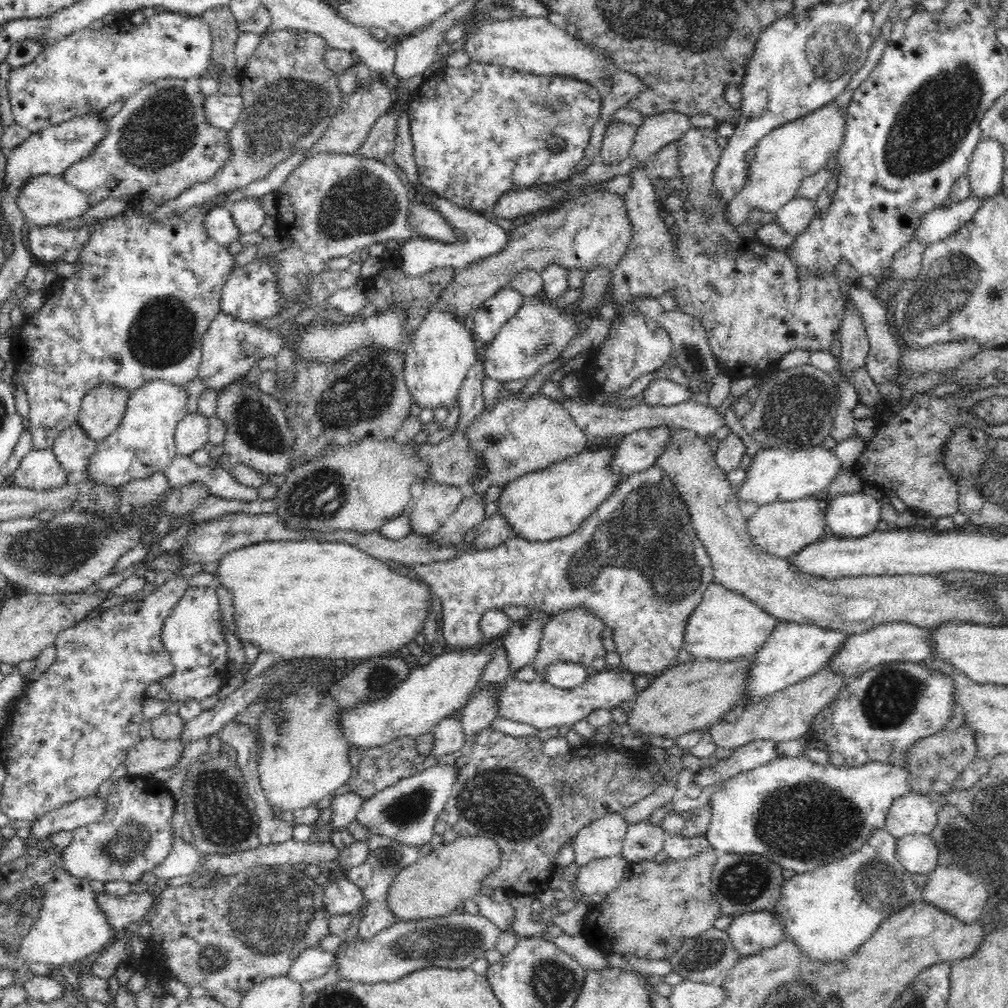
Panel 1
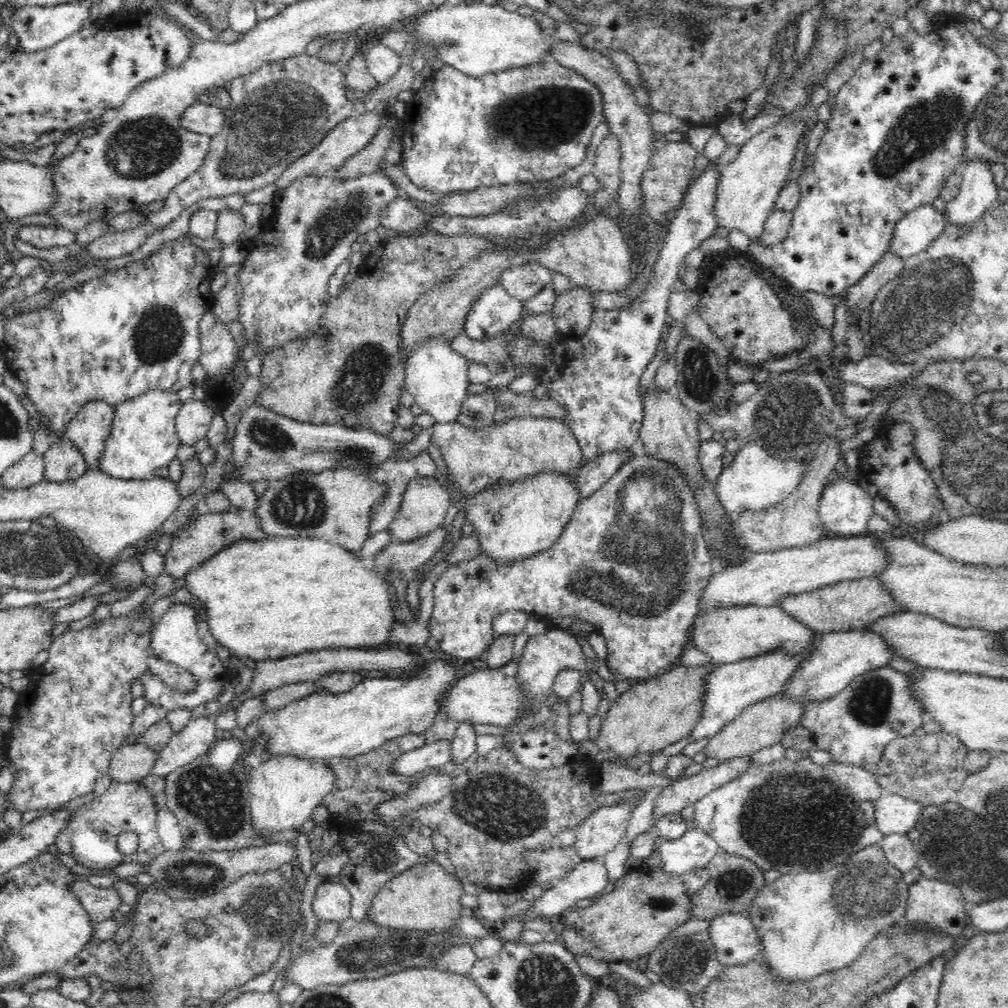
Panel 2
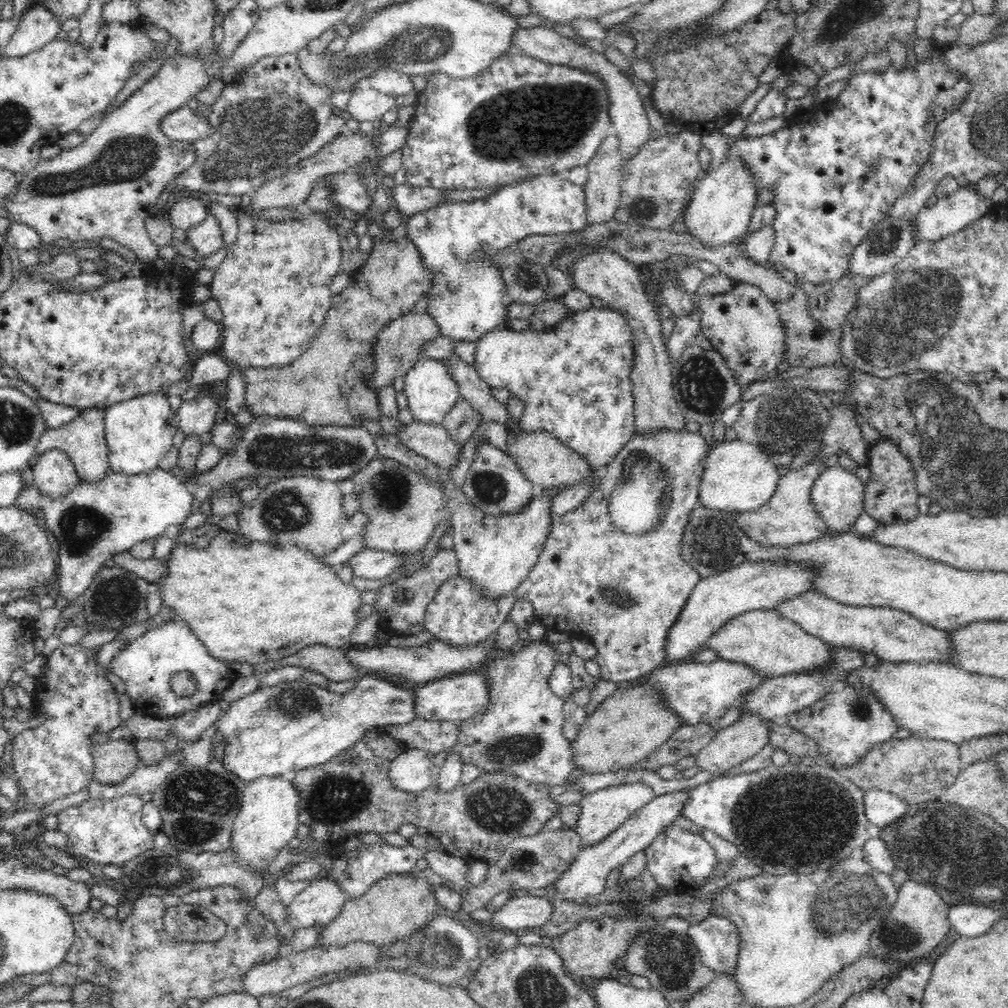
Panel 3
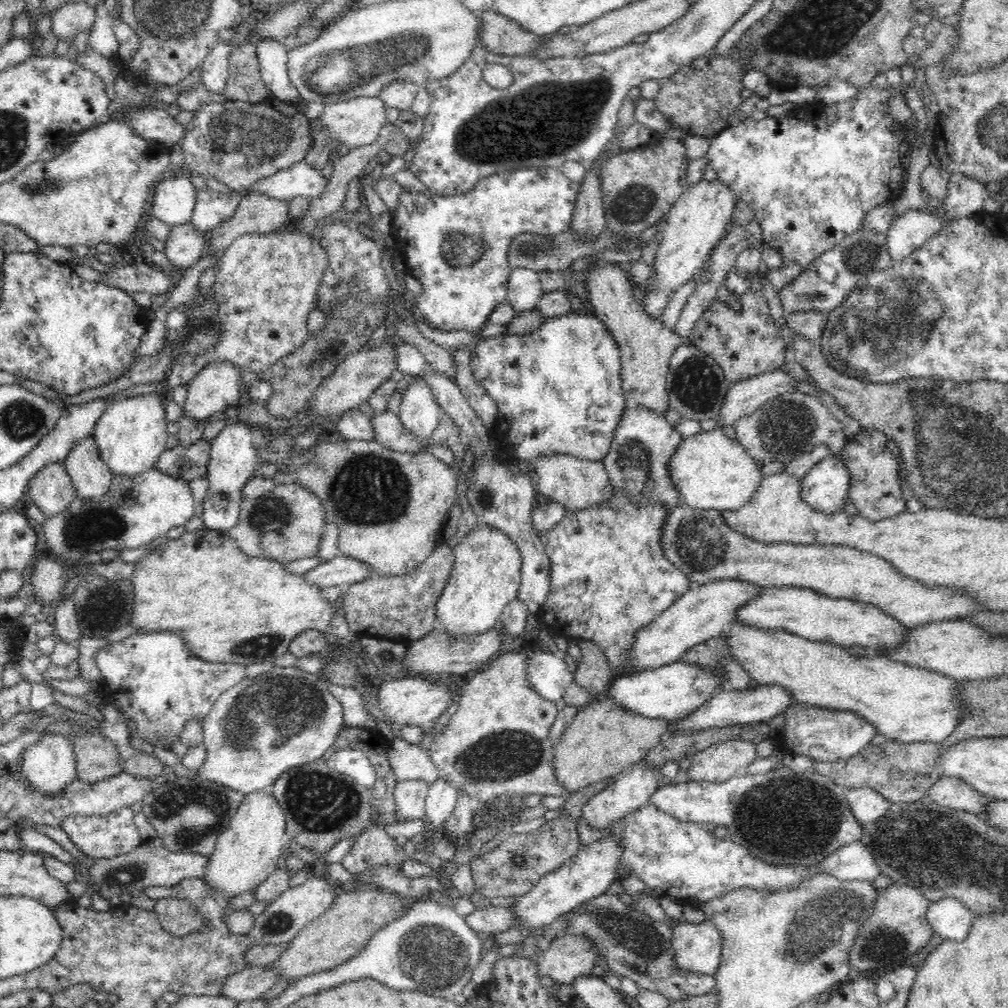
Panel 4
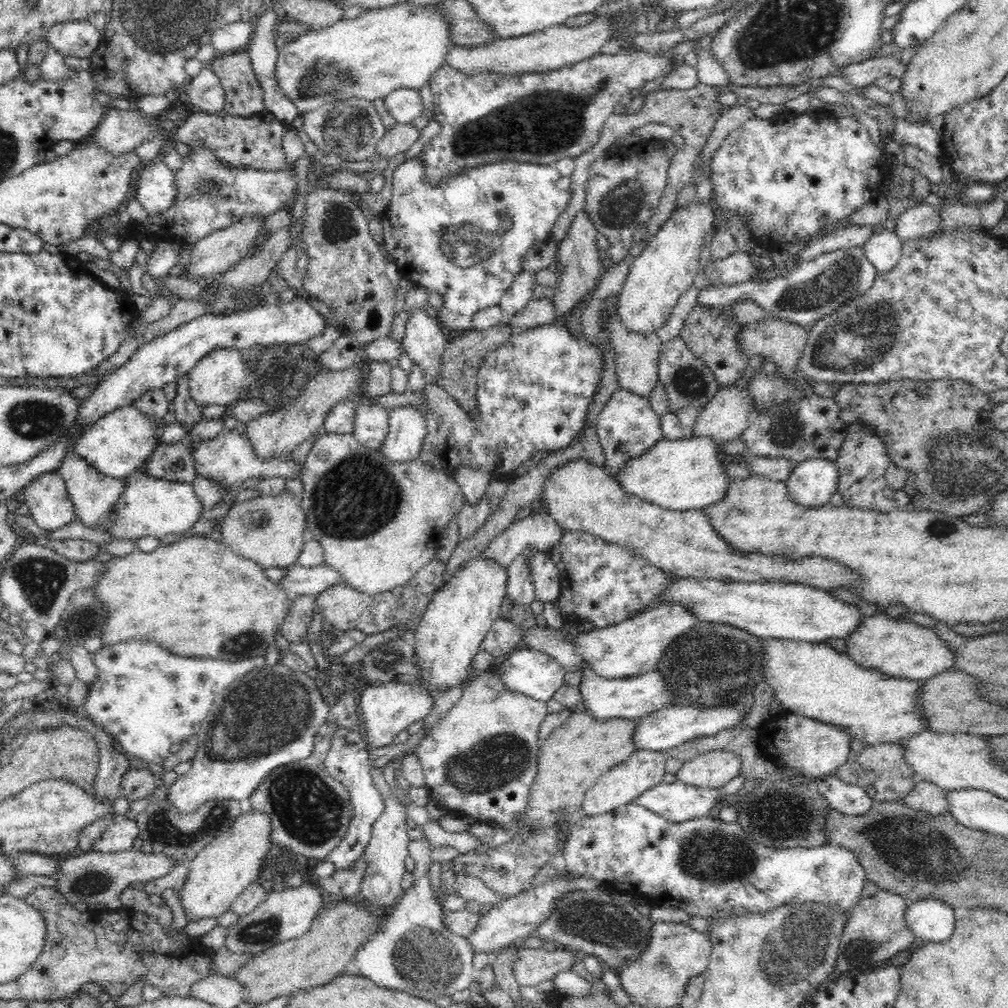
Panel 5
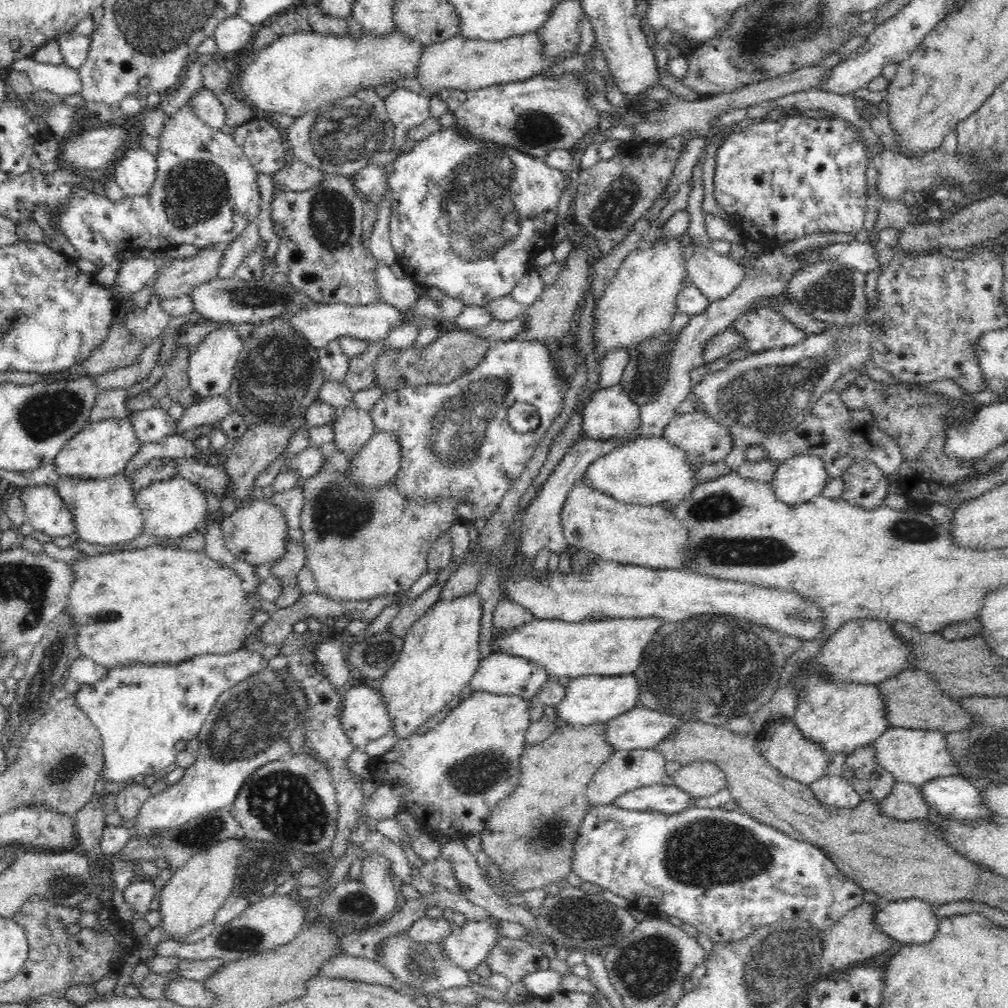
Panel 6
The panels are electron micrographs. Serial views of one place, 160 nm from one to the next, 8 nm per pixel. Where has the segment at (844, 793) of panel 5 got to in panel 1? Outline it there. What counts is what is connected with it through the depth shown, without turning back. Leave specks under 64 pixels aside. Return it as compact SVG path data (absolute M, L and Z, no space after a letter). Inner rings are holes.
M908 793L890 805L885 829L896 838L906 834L929 834L937 823L936 810L929 797Z

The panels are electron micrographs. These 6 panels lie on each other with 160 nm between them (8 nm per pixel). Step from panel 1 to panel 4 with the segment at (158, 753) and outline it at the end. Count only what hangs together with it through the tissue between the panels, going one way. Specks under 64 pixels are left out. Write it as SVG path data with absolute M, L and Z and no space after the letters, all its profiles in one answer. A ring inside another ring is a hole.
M73 734L77 778L98 782L123 772L123 763L114 743L101 734Z

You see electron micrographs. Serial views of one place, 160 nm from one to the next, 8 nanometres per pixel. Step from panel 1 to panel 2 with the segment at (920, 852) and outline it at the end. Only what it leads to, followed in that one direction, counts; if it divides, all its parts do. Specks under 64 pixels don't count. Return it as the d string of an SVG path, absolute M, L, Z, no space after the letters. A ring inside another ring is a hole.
M892 833L883 836L880 842L886 860L902 872L916 868L918 862L918 848L902 834Z

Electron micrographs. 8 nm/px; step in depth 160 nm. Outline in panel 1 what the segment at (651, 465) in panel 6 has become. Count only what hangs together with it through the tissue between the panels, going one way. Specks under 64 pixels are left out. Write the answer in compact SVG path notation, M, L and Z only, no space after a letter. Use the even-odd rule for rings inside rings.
M830 443L802 450L760 449L746 471L746 477L740 486L739 499L762 506L776 501L822 496L840 469L840 459L833 453Z

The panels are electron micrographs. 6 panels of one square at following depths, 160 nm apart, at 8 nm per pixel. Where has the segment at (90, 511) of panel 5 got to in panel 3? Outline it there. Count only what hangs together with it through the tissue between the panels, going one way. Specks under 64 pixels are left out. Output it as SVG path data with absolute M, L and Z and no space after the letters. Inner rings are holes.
M90 408L82 411L72 422L60 428L47 427L36 446L36 456L49 450L63 450L70 457L79 479L84 482L100 482L109 470L109 450L105 439L105 411Z

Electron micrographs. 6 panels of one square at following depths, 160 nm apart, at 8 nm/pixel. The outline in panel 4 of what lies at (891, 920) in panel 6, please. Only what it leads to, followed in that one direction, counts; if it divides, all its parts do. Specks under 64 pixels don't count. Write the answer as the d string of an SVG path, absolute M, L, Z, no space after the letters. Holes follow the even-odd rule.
M952 897L931 902L927 912L927 921L938 936L958 942L966 938L974 917L973 912Z

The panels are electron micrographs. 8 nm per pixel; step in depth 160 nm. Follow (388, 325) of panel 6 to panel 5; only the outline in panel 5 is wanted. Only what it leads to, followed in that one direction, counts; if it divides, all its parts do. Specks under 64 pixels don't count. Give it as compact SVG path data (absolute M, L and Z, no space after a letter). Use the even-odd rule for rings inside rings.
M300 296L287 303L268 302L231 315L215 315L208 312L178 325L175 330L156 338L153 342L140 346L128 362L112 374L103 377L92 394L87 399L82 399L82 406L74 424L82 424L84 432L102 415L132 404L148 390L177 382L179 376L188 374L205 354L215 351L216 348L236 348L242 352L260 344L269 346L284 343L304 349L306 343L325 332L327 323L326 317Z

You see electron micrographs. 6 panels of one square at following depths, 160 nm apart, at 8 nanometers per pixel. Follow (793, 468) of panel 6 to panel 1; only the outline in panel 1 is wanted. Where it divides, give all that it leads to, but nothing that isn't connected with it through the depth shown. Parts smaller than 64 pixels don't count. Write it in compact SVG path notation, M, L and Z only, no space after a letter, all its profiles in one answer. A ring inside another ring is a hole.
M865 490L830 497L824 515L834 536L848 538L872 534L882 519L879 500Z

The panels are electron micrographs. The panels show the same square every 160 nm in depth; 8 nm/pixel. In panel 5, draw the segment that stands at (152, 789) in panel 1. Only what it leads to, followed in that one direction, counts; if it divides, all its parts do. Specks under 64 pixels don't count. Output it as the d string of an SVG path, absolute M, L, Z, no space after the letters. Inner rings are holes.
M115 816L113 823L96 839L91 846L92 851L99 853L119 853L132 849L134 840L139 836L137 822L125 816Z

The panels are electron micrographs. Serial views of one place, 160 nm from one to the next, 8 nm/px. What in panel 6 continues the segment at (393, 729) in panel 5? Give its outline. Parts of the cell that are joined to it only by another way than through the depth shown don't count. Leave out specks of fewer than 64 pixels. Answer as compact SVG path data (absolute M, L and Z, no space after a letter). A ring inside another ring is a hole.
M356 680L344 689L342 697L340 724L355 750L364 751L370 740L382 738L391 731L393 722L388 716L386 703L382 700L374 683Z

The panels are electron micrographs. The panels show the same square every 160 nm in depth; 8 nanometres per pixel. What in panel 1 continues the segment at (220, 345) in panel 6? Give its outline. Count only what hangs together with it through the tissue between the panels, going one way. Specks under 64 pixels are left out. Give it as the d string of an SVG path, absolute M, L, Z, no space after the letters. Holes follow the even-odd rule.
M199 411L186 413L186 416L177 422L175 430L175 447L177 456L190 456L194 451L208 447L209 442L209 419Z

